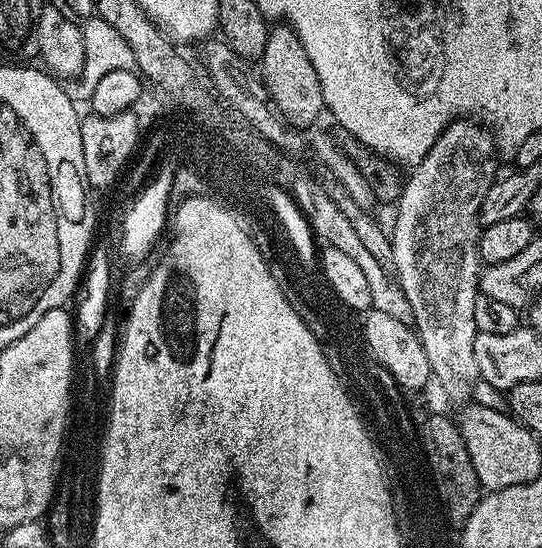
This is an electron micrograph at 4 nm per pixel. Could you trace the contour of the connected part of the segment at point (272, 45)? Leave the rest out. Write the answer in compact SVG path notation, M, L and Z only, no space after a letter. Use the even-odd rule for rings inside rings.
M277 25L270 30L259 66L261 66L262 73L265 74L263 84L268 98L282 120L288 121L294 128L297 128L303 126L304 123L311 122L320 111L323 111L319 77L315 73L299 37L288 25Z

